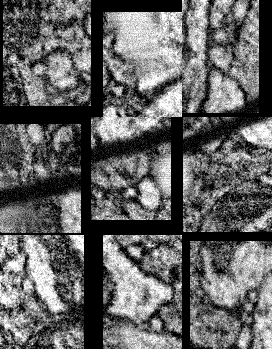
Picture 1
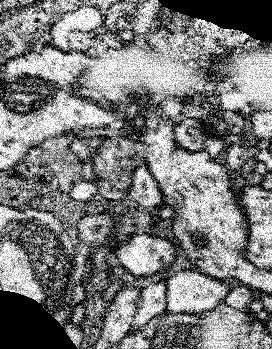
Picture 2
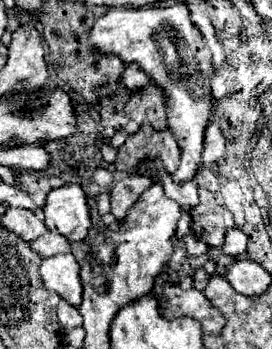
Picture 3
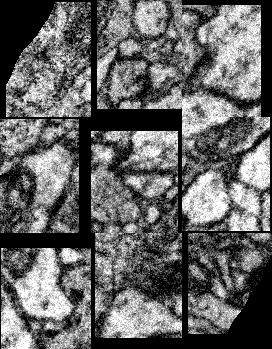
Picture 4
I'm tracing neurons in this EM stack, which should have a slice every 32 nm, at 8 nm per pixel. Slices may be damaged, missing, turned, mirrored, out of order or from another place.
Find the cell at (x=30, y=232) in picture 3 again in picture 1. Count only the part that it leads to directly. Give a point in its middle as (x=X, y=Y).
(x=259, y=133)

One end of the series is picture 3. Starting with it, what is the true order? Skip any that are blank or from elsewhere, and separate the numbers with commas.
3, 4, 1, 2

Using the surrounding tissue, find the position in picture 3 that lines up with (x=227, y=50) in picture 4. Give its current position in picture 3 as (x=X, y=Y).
(x=161, y=334)

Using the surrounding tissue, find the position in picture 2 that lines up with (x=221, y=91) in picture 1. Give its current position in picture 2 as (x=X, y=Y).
(x=206, y=289)

